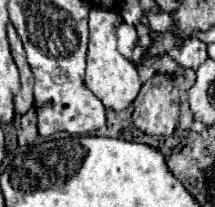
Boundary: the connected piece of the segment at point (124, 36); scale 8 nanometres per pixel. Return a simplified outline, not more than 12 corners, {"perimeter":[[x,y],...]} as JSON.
{"perimeter":[[122,23],[118,27],[120,53],[132,57],[136,29]]}

